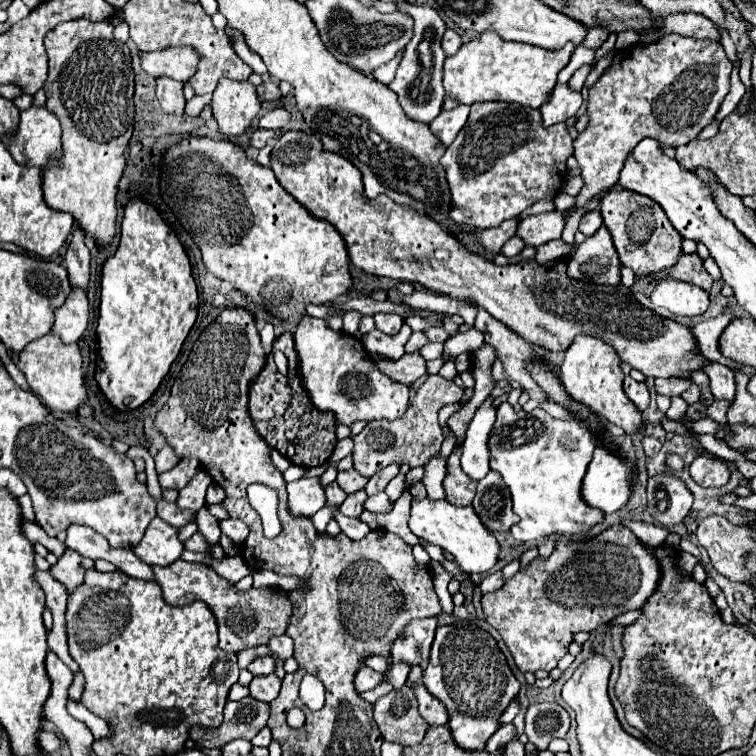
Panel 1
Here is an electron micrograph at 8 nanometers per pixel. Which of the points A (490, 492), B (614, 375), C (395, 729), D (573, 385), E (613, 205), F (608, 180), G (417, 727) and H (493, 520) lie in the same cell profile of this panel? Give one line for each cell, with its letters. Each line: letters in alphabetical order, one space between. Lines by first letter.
A H
B D
C G
E
F

